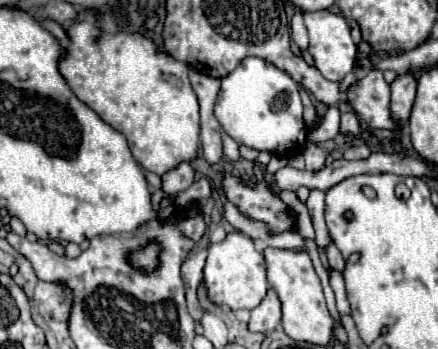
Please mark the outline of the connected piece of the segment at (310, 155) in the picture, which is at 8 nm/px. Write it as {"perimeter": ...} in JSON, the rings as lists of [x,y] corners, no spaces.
{"perimeter":[[[307,143],[303,149],[303,155],[305,155],[305,165],[309,171],[317,171],[325,165],[325,151],[315,143]]]}

